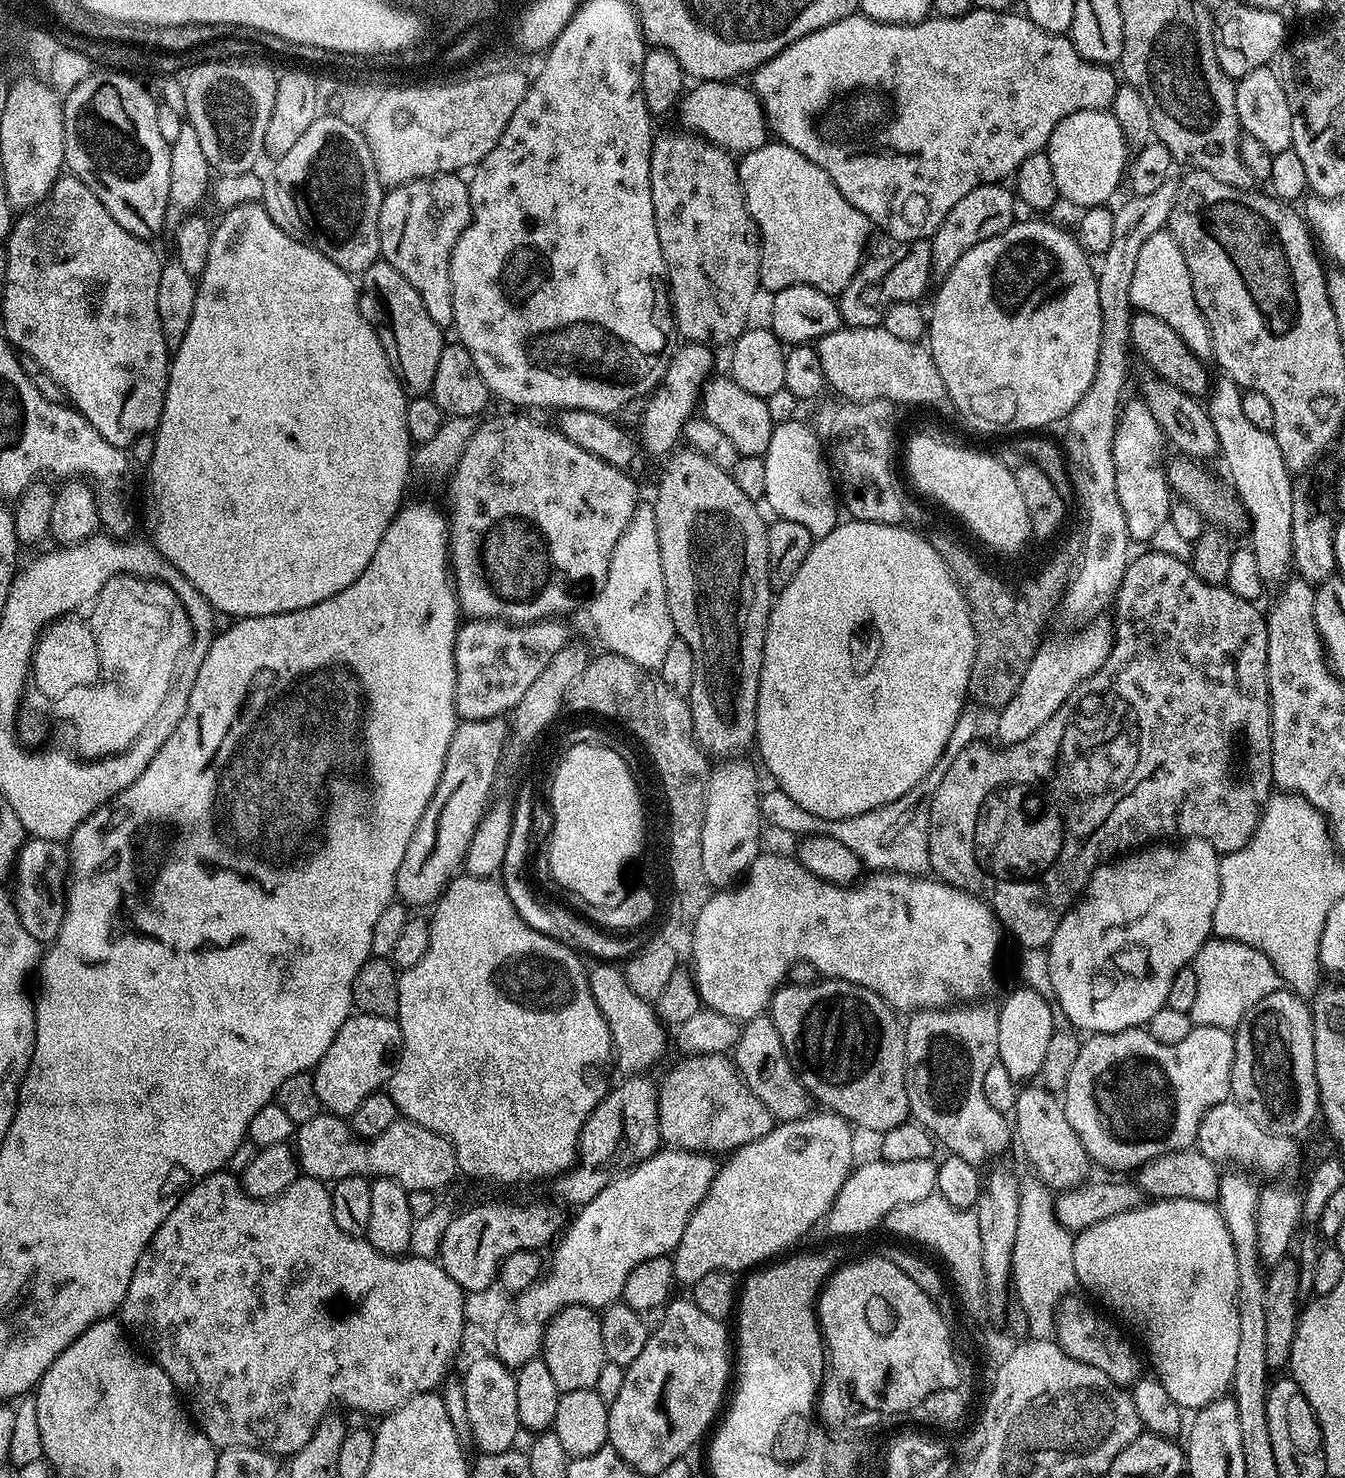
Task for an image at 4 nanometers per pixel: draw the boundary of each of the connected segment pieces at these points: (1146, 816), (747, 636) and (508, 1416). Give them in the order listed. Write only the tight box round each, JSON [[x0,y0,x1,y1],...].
[[928,550,1274,949],[656,450,774,758],[462,1354,522,1454]]

